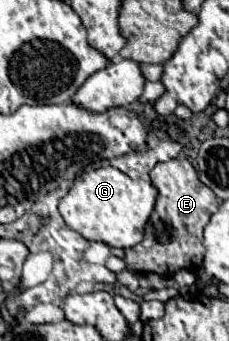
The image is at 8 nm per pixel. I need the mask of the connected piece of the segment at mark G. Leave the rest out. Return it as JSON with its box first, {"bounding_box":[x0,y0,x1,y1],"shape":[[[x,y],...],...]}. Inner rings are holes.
{"bounding_box":[60,167,156,247],"shape":[[[100,167],[76,177],[68,195],[60,201],[60,215],[66,225],[88,241],[102,241],[110,247],[134,247],[142,241],[144,225],[156,203],[156,187],[144,179],[130,179],[116,167]]]}

